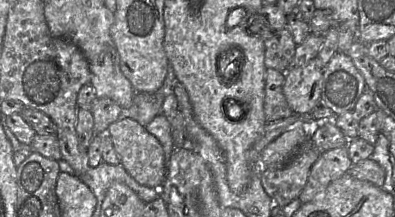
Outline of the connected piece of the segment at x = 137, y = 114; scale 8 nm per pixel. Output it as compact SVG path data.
M169 64L167 76L162 87L154 93L136 93L133 105L128 109L122 109L121 116L136 120L140 125L146 126L159 113L165 97L173 92L177 80L174 71Z

